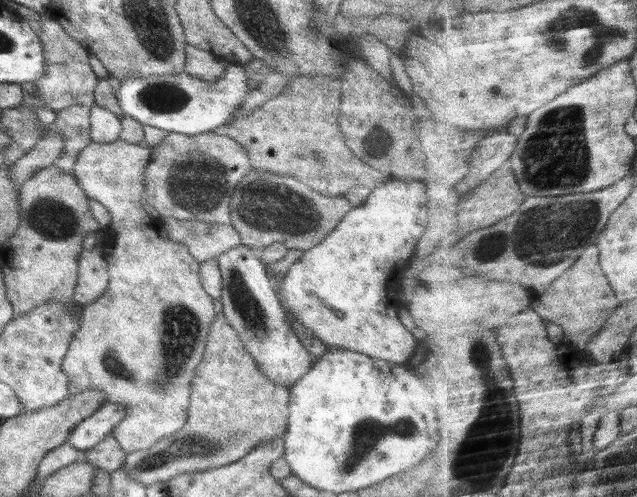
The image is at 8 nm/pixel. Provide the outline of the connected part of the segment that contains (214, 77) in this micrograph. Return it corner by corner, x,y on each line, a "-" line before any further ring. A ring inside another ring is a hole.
186,43
185,55
184,72
192,77
198,77
200,81
214,83
226,73
225,61
214,57
212,52
203,51

